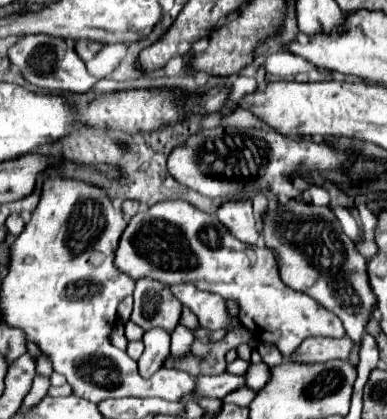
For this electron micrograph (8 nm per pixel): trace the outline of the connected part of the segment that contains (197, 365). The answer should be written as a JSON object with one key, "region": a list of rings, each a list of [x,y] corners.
{"region":[[[238,326],[230,334],[226,334],[224,340],[218,344],[206,344],[196,340],[192,344],[192,352],[184,358],[184,362],[174,360],[172,356],[166,360],[168,368],[182,368],[192,376],[202,376],[202,374],[222,374],[226,370],[226,352],[240,346],[242,340],[246,340],[246,328]]]}

